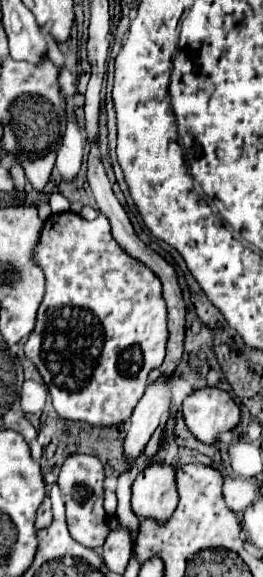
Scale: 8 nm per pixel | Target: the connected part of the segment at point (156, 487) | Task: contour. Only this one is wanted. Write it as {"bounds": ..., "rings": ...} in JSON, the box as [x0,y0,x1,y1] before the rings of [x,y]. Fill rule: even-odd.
{"bounds":[132,463,178,523],"rings":[[[150,463],[138,473],[132,485],[132,511],[138,519],[166,523],[178,505],[174,467],[168,463]]]}

